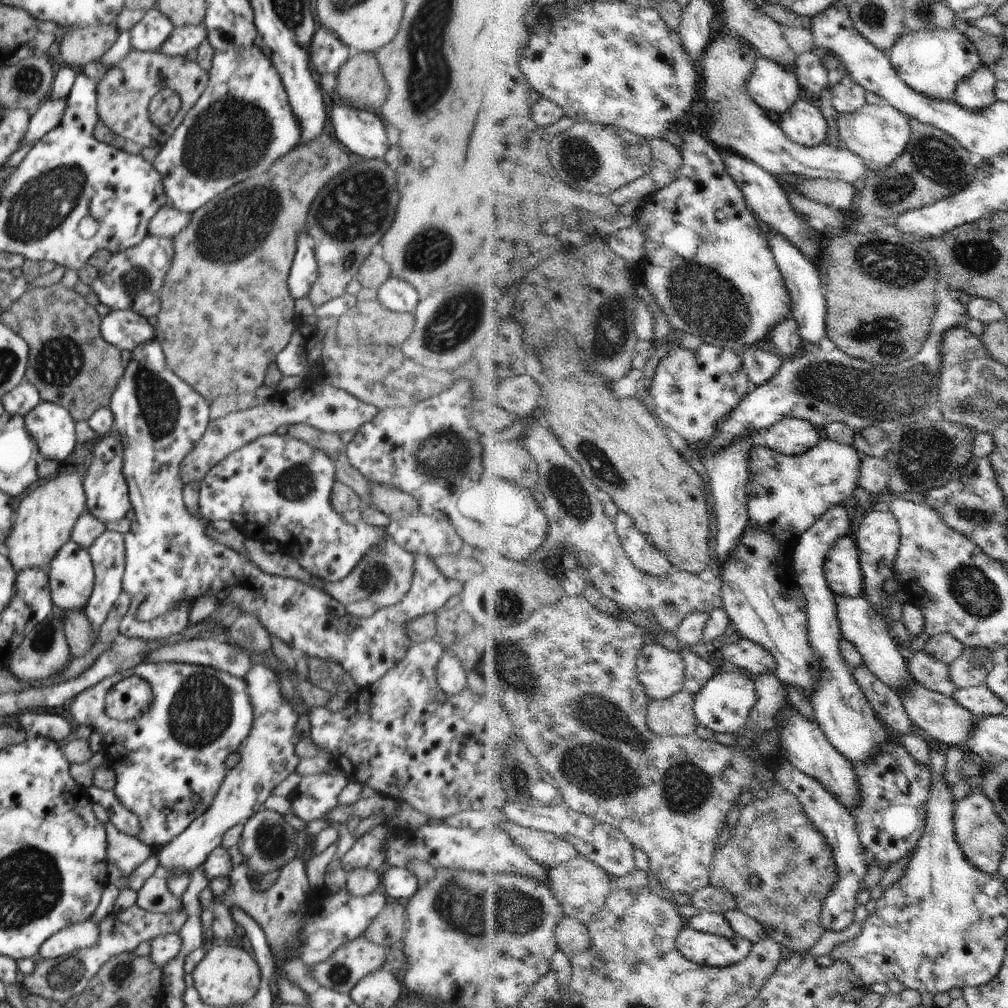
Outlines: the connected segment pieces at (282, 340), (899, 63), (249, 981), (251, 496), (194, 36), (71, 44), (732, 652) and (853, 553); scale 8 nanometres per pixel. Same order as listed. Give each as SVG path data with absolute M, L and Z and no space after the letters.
M322 132L308 144L298 143L288 154L276 160L276 162L263 175L250 176L242 182L236 183L207 202L191 215L190 224L181 230L174 238L174 256L172 266L164 278L164 288L161 296L161 309L157 314L156 340L164 352L168 368L189 384L198 394L201 394L207 401L214 400L217 396L236 396L248 392L255 392L264 384L269 365L277 358L277 354L284 350L290 342L290 336L298 328L298 318L294 314L294 301L289 291L288 278L293 258L296 254L296 238L298 234L306 233L308 224L307 216L312 200L320 192L320 188L334 178L338 172L350 168L354 157L344 148L344 145L336 138L332 138L328 132Z
M955 28L950 30L924 29L905 34L889 53L900 76L918 92L934 100L956 100L959 84L970 80L984 66L979 50L971 40Z
M218 944L206 948L204 958L192 972L194 987L204 1004L214 1007L230 1007L231 1005L246 1004L258 992L262 974L257 959L234 944Z
M272 433L245 443L208 471L199 485L199 511L211 523L225 520L254 540L277 542L280 551L298 560L300 574L336 584L344 580L368 552L380 548L387 531L383 526L370 525L362 520L355 524L342 520L341 514L330 504L335 479L336 468L324 451L288 434Z
M203 24L201 25L184 25L181 27L174 27L170 38L160 46L160 52L168 56L185 56L190 50L197 49L204 40L207 39L207 30Z
M96 24L68 31L60 42L60 56L67 66L81 71L86 64L100 61L119 36L116 25Z
M740 639L723 650L723 658L732 667L743 668L755 678L764 674L777 673L779 661L776 656L762 644L750 639Z
M846 536L828 556L827 577L838 594L848 597L864 596L867 576L864 574L859 542Z

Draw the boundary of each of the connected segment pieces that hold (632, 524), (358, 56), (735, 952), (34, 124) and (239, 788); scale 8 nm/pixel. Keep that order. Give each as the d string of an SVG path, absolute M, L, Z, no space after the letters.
M621 509L615 523L628 556L631 556L634 564L642 572L648 572L654 576L666 576L674 572L674 564L654 544L650 544L646 535L636 524L635 518L625 509Z
M358 52L342 64L336 74L338 94L352 106L368 108L374 105L377 113L386 102L384 94L390 90L379 65L377 53Z
M690 924L680 934L679 948L698 964L728 968L741 963L754 950L755 942L736 935L734 939L699 931Z
M49 97L43 101L30 117L22 145L32 144L34 140L40 140L45 134L56 128L56 125L60 124L60 120L62 120L64 110L66 110L66 98L52 100Z
M253 663L244 676L248 684L248 696L254 708L254 724L246 740L238 747L239 762L227 771L212 804L204 814L193 820L182 834L173 838L160 852L157 852L159 866L168 874L186 874L194 872L208 855L221 845L222 836L240 822L245 823L260 811L272 790L295 772L300 758L294 752L299 735L295 731L298 714L293 699L282 694L278 675L260 663Z

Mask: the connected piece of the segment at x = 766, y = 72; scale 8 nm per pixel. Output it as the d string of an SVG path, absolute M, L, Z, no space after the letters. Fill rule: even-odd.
M762 57L756 68L748 92L767 110L784 116L802 99L802 85L796 72L784 68L782 64Z

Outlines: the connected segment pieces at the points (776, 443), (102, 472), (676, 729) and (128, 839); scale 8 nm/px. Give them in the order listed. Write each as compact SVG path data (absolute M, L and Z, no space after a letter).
M787 418L767 430L766 446L788 456L806 454L822 442L823 436L818 429L808 420Z
M112 431L110 435L103 436L102 440L94 446L90 465L82 469L86 510L90 510L92 516L96 516L102 524L122 520L132 508L128 485L122 472L123 466L124 446L120 442L120 437Z
M685 690L666 700L653 700L648 723L658 736L695 735L701 724L696 716L696 701L697 695Z
M111 822L105 826L108 839L107 862L115 864L122 876L132 874L154 851L140 839L120 832Z

